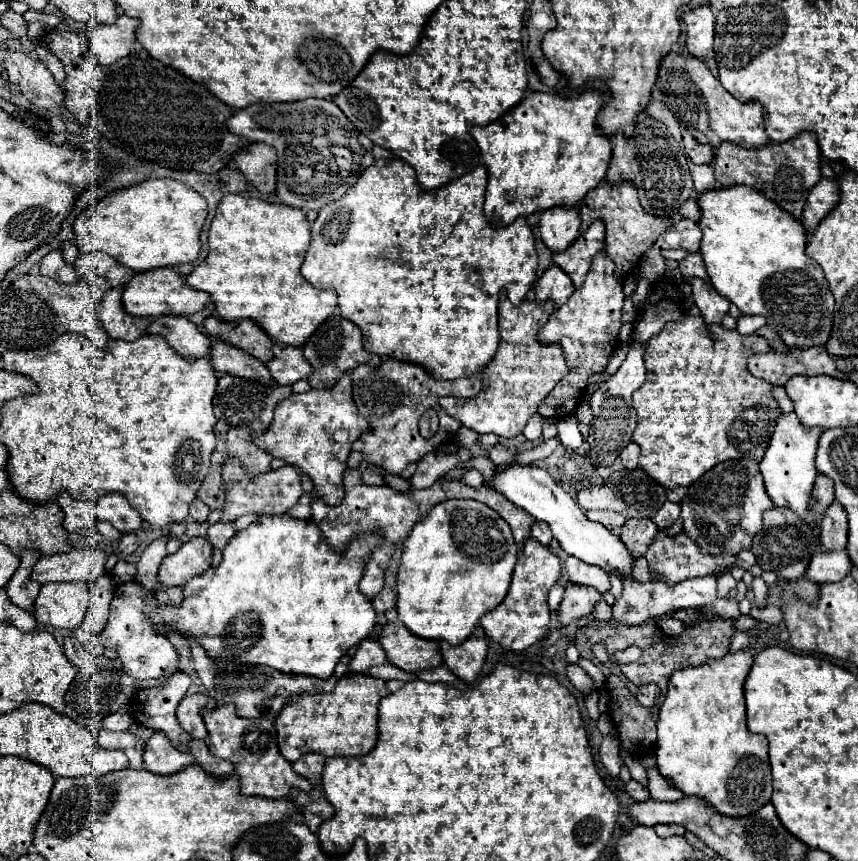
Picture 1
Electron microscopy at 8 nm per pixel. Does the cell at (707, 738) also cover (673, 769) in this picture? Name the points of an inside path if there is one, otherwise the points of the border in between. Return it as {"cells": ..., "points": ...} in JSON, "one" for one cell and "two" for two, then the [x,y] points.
{"cells":"one","points":[[689,753]]}

